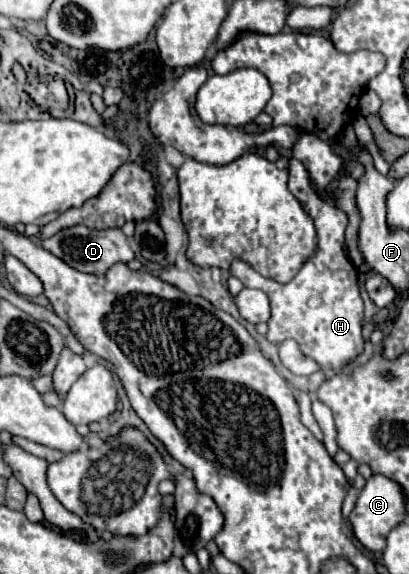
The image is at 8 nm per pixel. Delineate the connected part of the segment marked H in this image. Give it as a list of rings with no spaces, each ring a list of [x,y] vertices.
[[[296,158],[290,160],[288,188],[314,218],[316,232],[318,232],[316,256],[310,258],[304,264],[304,268],[296,274],[296,278],[290,280],[288,284],[280,284],[280,282],[260,276],[242,260],[236,260],[230,266],[230,272],[246,288],[258,288],[268,294],[272,316],[268,320],[266,338],[270,342],[280,344],[282,340],[292,338],[300,344],[300,350],[308,358],[316,360],[324,370],[338,370],[348,360],[362,354],[364,350],[364,338],[362,338],[364,301],[356,284],[358,270],[354,268],[350,258],[344,254],[344,228],[346,228],[348,218],[342,210],[338,210],[330,202],[322,202],[318,198],[318,194],[312,190],[310,176],[304,164]]]

